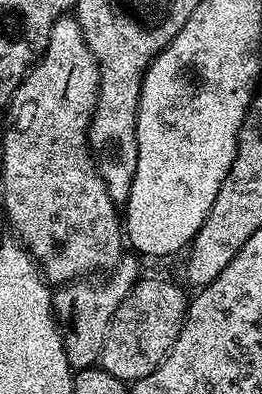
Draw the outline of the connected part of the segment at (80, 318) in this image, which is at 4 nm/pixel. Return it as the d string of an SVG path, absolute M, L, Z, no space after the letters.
M134 254L123 255L118 265L105 273L104 278L83 278L53 289L54 318L62 333L64 354L71 369L93 368L101 361L104 334L108 334L112 314L116 314L120 302L124 302L140 279L137 259L139 257Z

